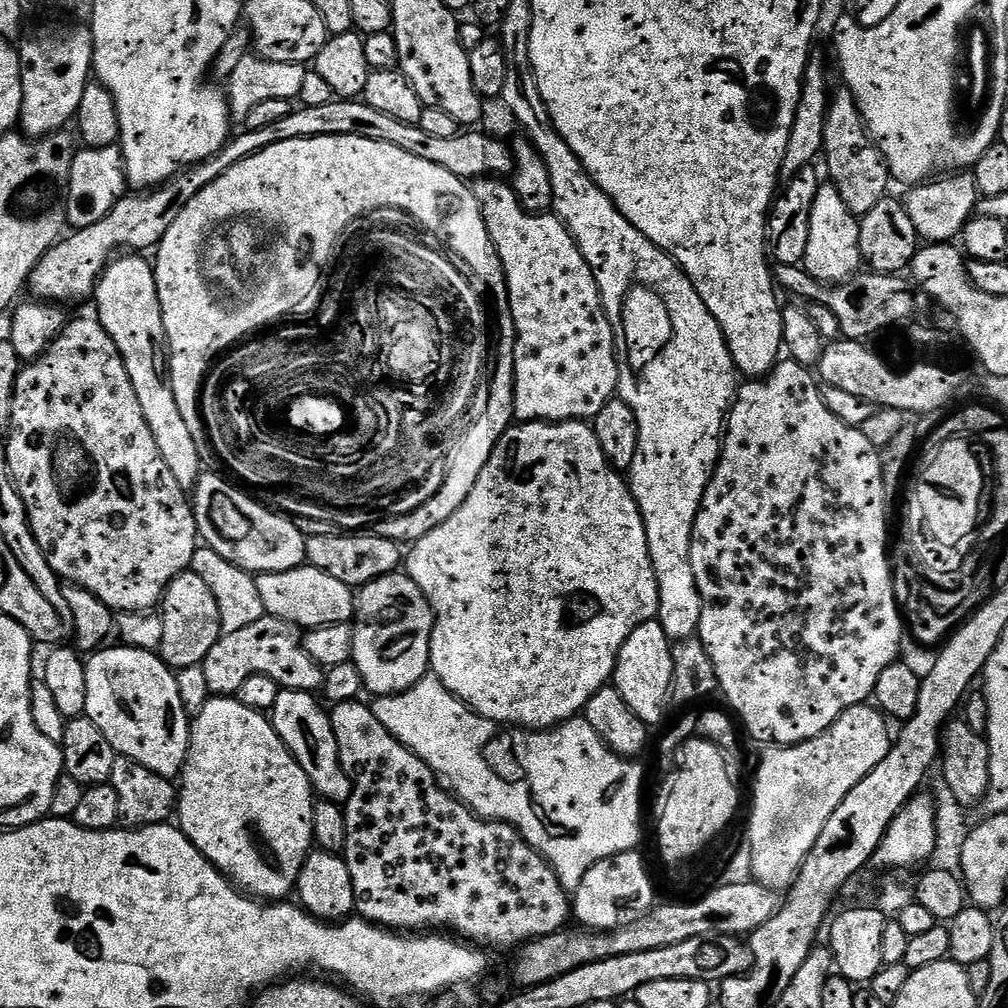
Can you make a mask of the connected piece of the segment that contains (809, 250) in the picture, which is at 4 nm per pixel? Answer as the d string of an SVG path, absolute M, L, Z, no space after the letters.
M830 182L821 183L820 189L814 194L814 204L810 206L810 236L806 242L806 254L802 261L804 271L808 272L813 278L819 282L844 282L848 277L853 275L861 267L862 257L860 247L858 246L858 230L860 229L860 221L856 215L846 206L846 202L842 202L842 194L838 194L838 190Z

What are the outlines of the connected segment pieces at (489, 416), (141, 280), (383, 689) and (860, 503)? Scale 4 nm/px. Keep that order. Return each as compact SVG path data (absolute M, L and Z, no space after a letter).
M511 318L495 321L494 328L500 331L500 345L495 345L494 356L496 352L496 369L492 372L492 381L488 384L488 401L484 404L484 409L480 412L480 417L465 430L460 436L460 441L453 446L449 452L446 452L446 460L448 456L448 465L444 468L444 481L440 484L440 489L433 494L429 500L424 500L417 506L413 512L404 512L401 516L388 516L381 522L378 527L378 535L382 538L390 538L395 544L401 546L411 546L417 540L426 538L426 534L430 534L430 530L438 530L438 526L442 526L442 522L446 522L446 518L452 517L458 510L458 506L462 506L462 502L466 502L466 498L470 498L470 490L474 490L474 482L478 482L478 474L482 474L482 470L486 466L486 462L490 462L490 454L494 454L494 446L502 438L502 434L507 428L512 427L516 411L514 410L514 346L516 345L516 327Z
M121 255L104 269L94 293L95 315L122 354L126 374L130 374L134 394L138 394L138 406L142 406L142 418L146 418L146 426L150 426L150 434L154 434L166 466L170 466L170 474L174 474L178 486L192 490L202 475L202 461L186 421L178 414L178 402L174 402L172 373L168 370L168 335L158 302L156 270L140 256L143 255Z
M407 574L383 576L355 593L352 663L373 697L393 696L414 687L430 672L432 607Z
M791 358L781 359L768 375L745 379L737 387L722 433L720 461L712 472L692 531L690 562L694 566L694 582L704 600L698 639L706 646L706 654L710 654L719 691L724 691L728 699L727 707L738 720L740 715L739 723L744 723L749 734L761 740L764 746L792 745L816 738L848 707L865 703L875 693L878 674L882 674L886 666L897 663L900 639L906 636L898 588L892 585L892 568L888 565L890 513L886 510L886 497L882 495L880 449L858 428L850 427L827 409L820 387L817 377Z

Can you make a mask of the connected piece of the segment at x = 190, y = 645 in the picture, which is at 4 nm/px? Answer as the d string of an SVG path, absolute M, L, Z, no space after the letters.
M191 570L178 574L164 592L163 608L164 612L159 613L162 642L158 655L173 670L203 665L206 654L210 654L214 642L218 642L222 635L222 615L218 602L214 602L214 594L210 594L210 586Z

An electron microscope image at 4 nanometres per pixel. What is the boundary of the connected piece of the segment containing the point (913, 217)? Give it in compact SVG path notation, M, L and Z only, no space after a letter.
M968 170L941 175L909 187L905 192L908 193L902 196L904 209L910 214L910 222L914 222L917 237L924 242L955 241L976 212L976 203L982 199L975 175Z

